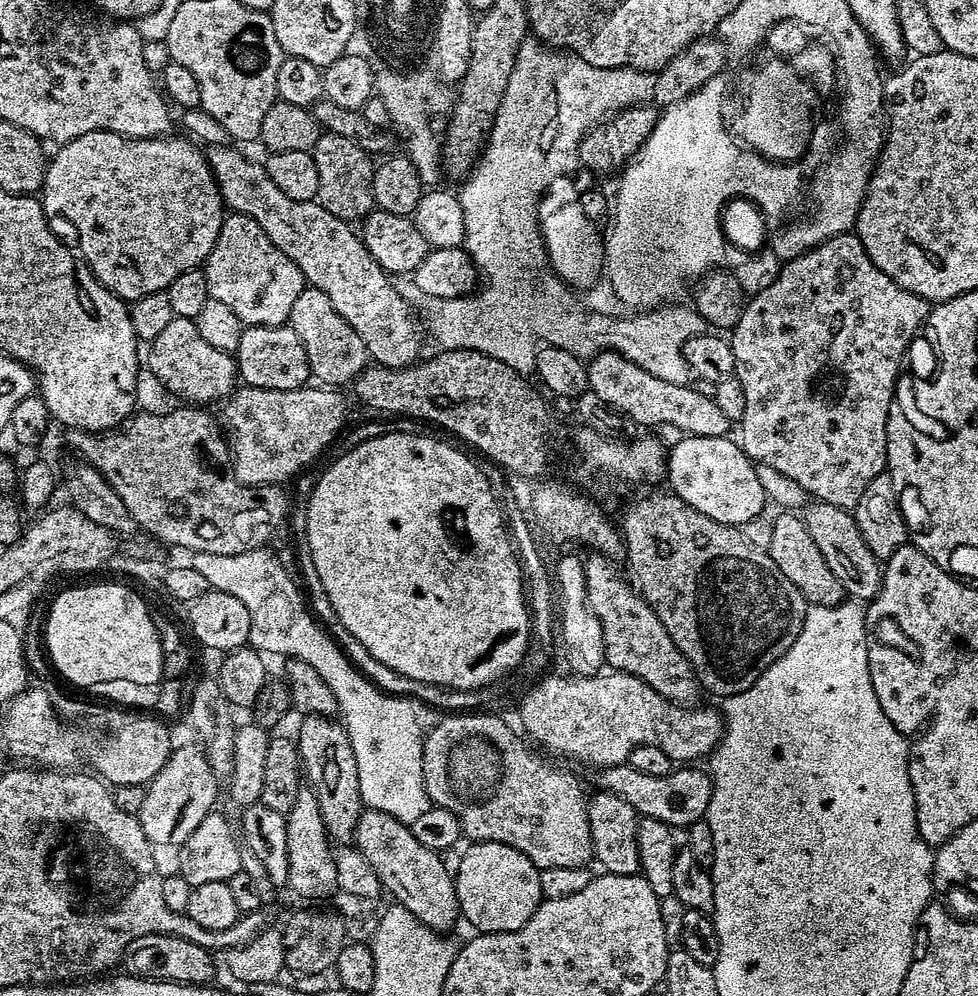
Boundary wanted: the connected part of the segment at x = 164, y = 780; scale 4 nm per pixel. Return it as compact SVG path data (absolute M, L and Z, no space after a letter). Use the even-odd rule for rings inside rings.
M186 744L171 751L167 763L147 785L145 802L138 819L148 843L179 846L197 829L202 818L213 811L218 794L217 771L205 751L197 744Z

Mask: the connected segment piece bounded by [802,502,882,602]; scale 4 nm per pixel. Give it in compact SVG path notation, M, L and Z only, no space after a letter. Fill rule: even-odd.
M812 502L803 509L803 526L814 538L814 546L824 555L826 566L844 583L845 593L860 602L871 601L880 592L882 583L882 564L872 552L858 530L856 520L847 507Z

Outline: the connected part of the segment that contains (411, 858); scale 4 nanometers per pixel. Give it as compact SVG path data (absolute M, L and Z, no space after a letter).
M364 810L356 824L354 844L380 879L381 885L393 896L399 907L410 910L414 919L433 930L445 930L458 920L460 907L456 901L453 873L444 865L444 856L422 846L414 838L411 827L398 822L385 812Z

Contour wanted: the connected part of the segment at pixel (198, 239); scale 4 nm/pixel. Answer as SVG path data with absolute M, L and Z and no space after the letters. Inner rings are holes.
M91 132L59 145L55 149L56 157L53 155L47 161L42 189L44 211L48 213L49 217L61 216L62 219L69 220L76 227L76 236L80 239L81 249L79 248L79 251L82 256L82 251L84 251L85 257L83 256L83 259L92 269L96 279L105 286L113 283L111 281L113 272L114 275L120 276L122 283L137 288L137 293L163 293L168 285L174 282L174 278L178 278L178 274L182 274L191 268L200 268L207 261L208 255L214 250L217 240L220 239L220 230L223 228L226 219L226 205L220 195L220 188L216 185L216 180L212 176L212 165L208 163L207 155L203 151L200 153L199 150L201 151L201 149L191 139L185 138L183 135L180 135L181 137L172 135L137 138L123 136L117 132Z

